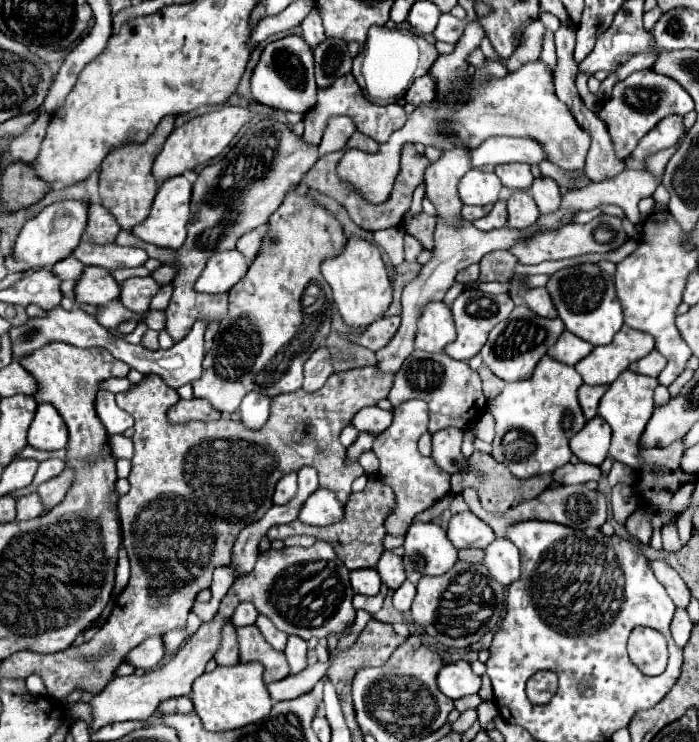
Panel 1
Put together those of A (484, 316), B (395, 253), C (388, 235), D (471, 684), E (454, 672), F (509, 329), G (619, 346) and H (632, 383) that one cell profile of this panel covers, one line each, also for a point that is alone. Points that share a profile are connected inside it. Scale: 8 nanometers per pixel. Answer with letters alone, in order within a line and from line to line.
A
B C
D E
F
G
H

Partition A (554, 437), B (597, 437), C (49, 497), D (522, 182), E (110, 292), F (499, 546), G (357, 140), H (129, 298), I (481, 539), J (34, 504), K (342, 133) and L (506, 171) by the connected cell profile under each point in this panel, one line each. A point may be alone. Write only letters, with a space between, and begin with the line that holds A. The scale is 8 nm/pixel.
A
B
C
D L
E
F
G
H
I
J
K

